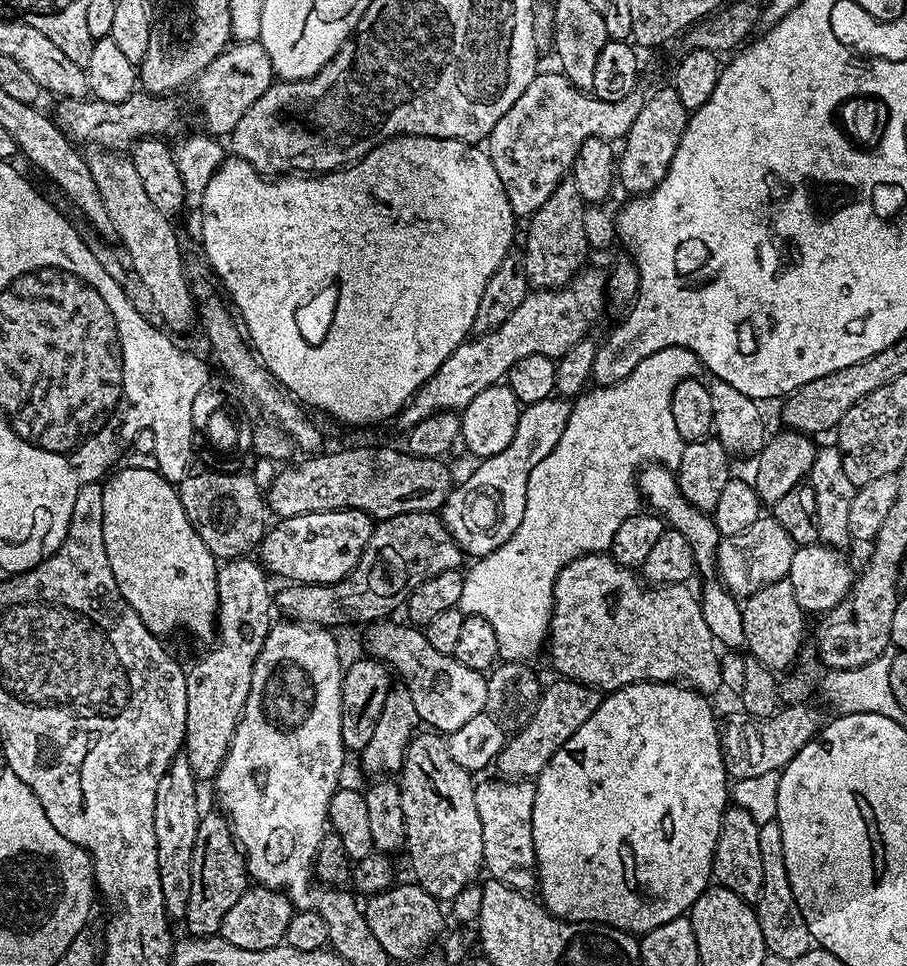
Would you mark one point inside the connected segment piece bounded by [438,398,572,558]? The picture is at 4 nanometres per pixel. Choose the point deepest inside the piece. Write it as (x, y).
(480, 513)

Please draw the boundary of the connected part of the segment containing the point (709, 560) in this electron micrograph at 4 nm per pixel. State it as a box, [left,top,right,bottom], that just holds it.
[638,463,722,577]

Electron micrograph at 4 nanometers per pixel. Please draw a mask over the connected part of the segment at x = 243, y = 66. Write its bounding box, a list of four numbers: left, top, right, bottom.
[194,40,274,138]

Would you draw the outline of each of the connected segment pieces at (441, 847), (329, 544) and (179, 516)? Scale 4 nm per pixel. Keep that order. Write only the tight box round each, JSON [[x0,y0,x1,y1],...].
[[398,730,484,902],[259,508,374,584],[102,467,218,641]]

